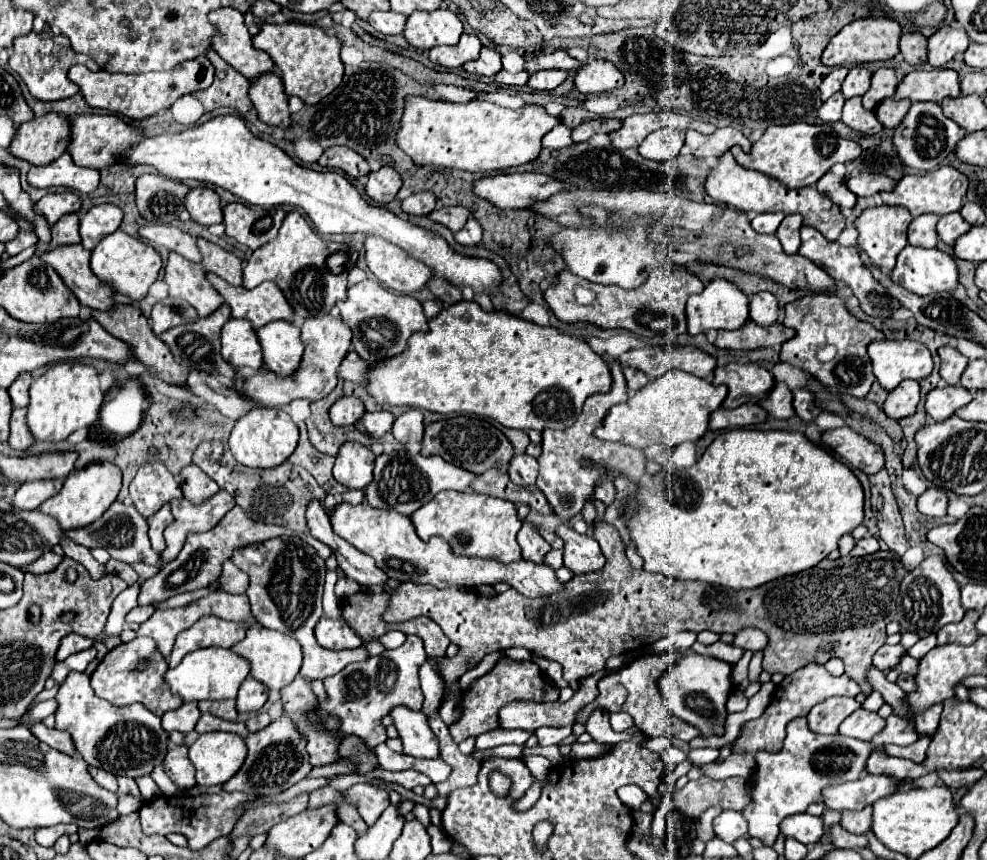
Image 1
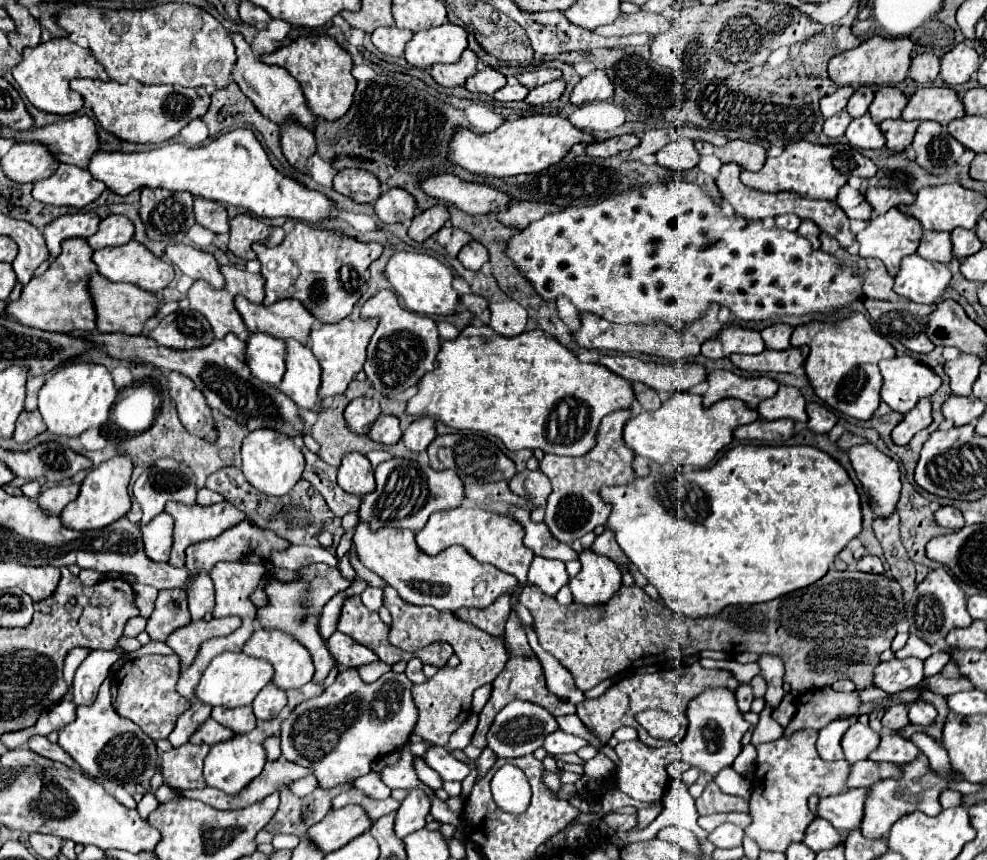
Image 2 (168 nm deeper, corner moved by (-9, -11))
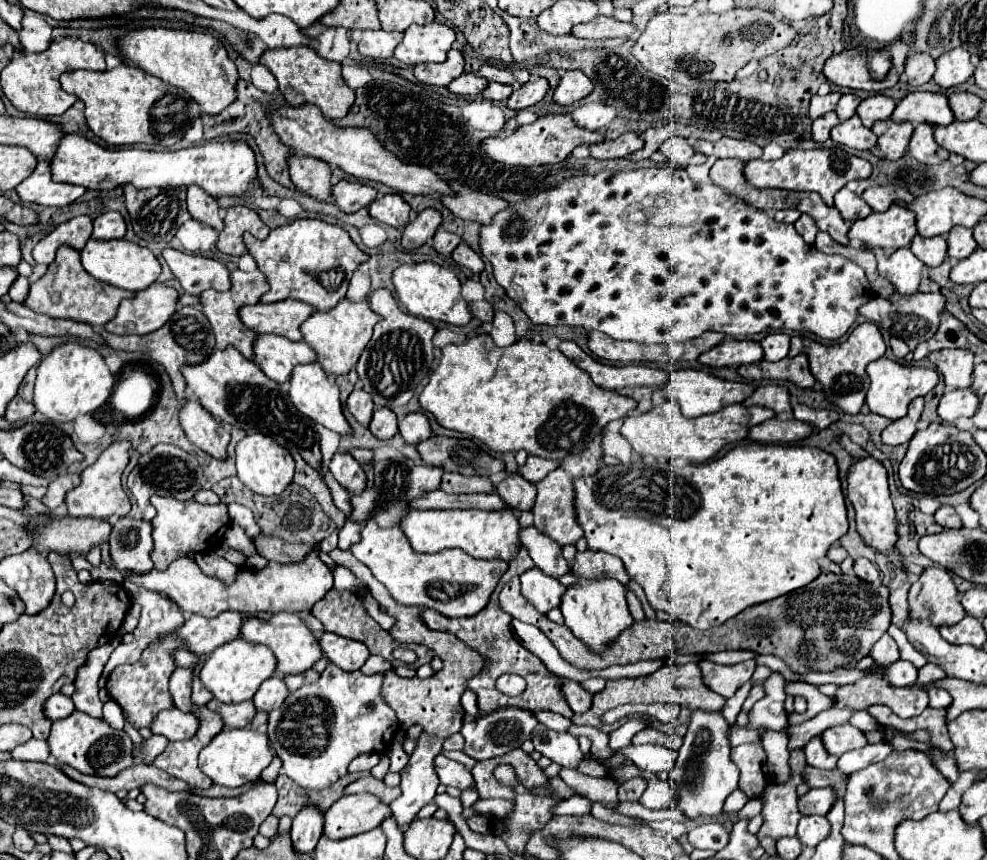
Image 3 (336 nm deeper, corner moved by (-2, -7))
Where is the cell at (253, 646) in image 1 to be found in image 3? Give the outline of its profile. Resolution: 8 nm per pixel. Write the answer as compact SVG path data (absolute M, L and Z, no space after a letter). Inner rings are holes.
M289 612L273 614L269 620L259 620L259 618L245 620L241 638L255 642L255 644L265 644L267 648L271 648L273 654L277 656L277 674L281 676L301 674L323 656L317 636L313 636L313 632L307 628L307 624L297 614L289 614Z

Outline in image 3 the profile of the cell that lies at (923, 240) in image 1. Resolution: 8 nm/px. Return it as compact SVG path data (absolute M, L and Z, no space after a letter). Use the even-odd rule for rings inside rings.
M915 236L911 244L911 252L925 264L925 266L939 266L945 256L947 256L947 242L943 236L933 236L933 238L923 238Z

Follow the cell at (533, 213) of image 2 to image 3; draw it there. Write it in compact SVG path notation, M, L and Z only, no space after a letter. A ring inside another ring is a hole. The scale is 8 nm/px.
M449 182L453 188L451 196L441 196L441 204L449 208L457 218L461 220L473 220L479 224L489 224L491 216L505 208L505 200L489 194L481 194L477 190L471 190L467 186L461 186L457 182Z

